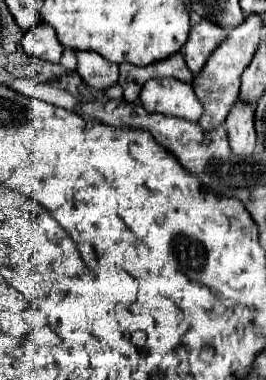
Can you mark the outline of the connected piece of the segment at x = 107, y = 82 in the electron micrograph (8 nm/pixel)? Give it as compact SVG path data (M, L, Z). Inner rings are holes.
M74 51L76 55L76 71L94 89L108 89L118 81L118 65L106 61L102 55L94 51Z

